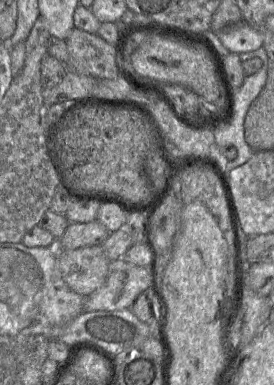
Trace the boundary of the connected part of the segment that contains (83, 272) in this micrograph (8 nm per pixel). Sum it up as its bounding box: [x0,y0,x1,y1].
[57,245,110,296]

